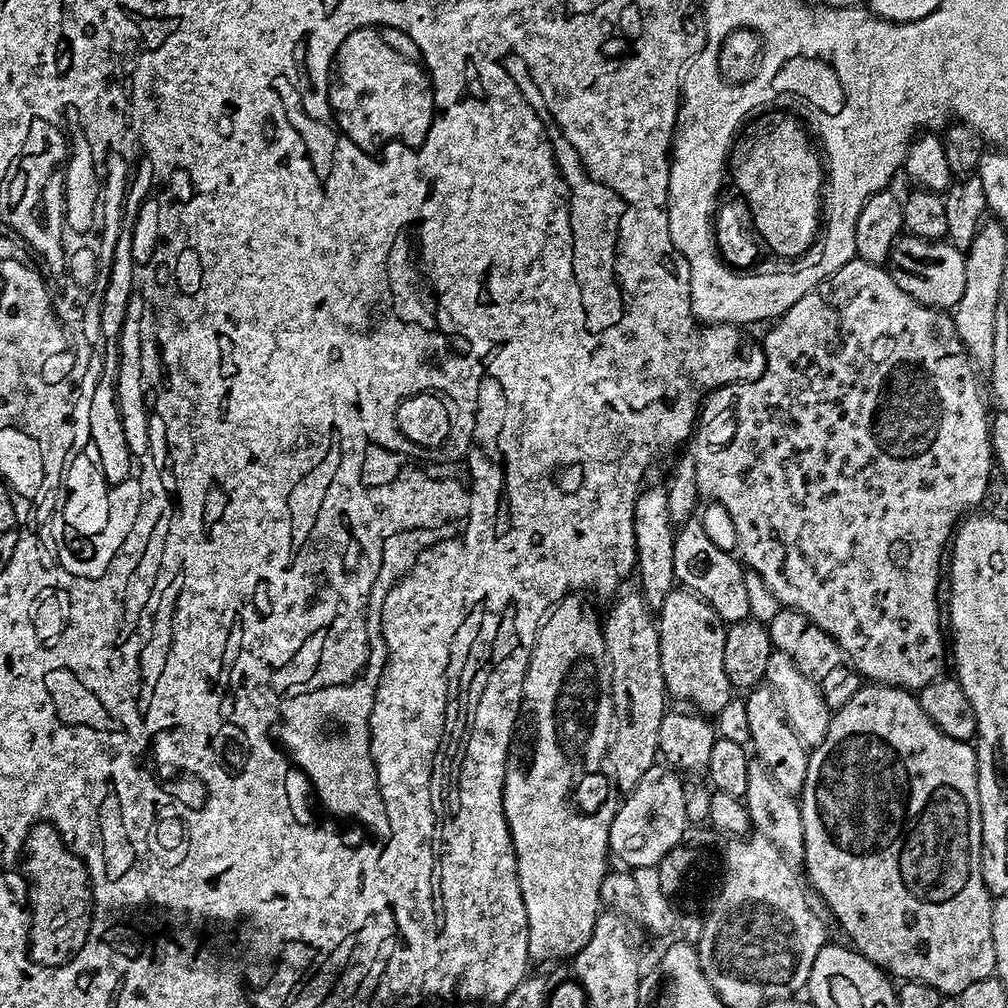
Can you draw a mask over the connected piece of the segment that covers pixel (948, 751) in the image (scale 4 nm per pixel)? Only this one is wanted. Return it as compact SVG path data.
M865 683L846 702L846 706L832 712L832 721L826 730L826 738L811 749L806 770L806 782L798 794L802 830L804 831L803 871L807 883L824 899L824 904L836 915L840 928L849 936L851 947L870 962L874 962L901 981L920 980L938 989L942 994L959 994L966 986L982 982L982 978L996 971L994 950L994 926L992 905L994 898L982 882L980 847L982 846L982 818L978 802L978 778L976 777L976 749L967 740L950 738L922 710L919 695L907 688L895 688L889 684Z

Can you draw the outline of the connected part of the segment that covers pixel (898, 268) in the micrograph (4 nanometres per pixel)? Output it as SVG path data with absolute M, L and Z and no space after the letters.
M901 235L890 250L886 267L892 273L894 282L898 282L906 294L927 308L955 308L958 298L962 298L962 289L966 286L964 252L956 249L947 239L923 240L917 236Z

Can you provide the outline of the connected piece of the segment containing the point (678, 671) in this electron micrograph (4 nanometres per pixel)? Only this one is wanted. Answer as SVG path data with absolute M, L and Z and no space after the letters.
M673 588L658 610L659 661L665 691L690 702L697 711L715 714L734 698L734 689L723 666L726 626L706 601L685 588Z

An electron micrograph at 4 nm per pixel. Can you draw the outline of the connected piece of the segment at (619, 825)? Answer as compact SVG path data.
M657 762L642 774L638 786L630 790L620 804L620 809L611 813L608 846L611 855L622 858L629 869L656 867L684 839L684 831L690 828L686 818L685 781L677 769L664 762Z

